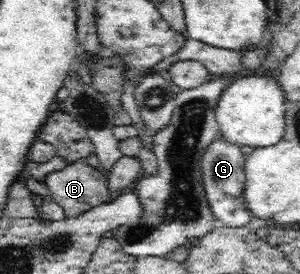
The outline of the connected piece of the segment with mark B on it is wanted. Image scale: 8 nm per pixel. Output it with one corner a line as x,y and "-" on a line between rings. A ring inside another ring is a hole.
81,160
50,172
44,182
51,191
51,198
63,208
66,217
72,218
95,206
111,201
108,178
109,175
106,175
101,169
92,167
85,160

